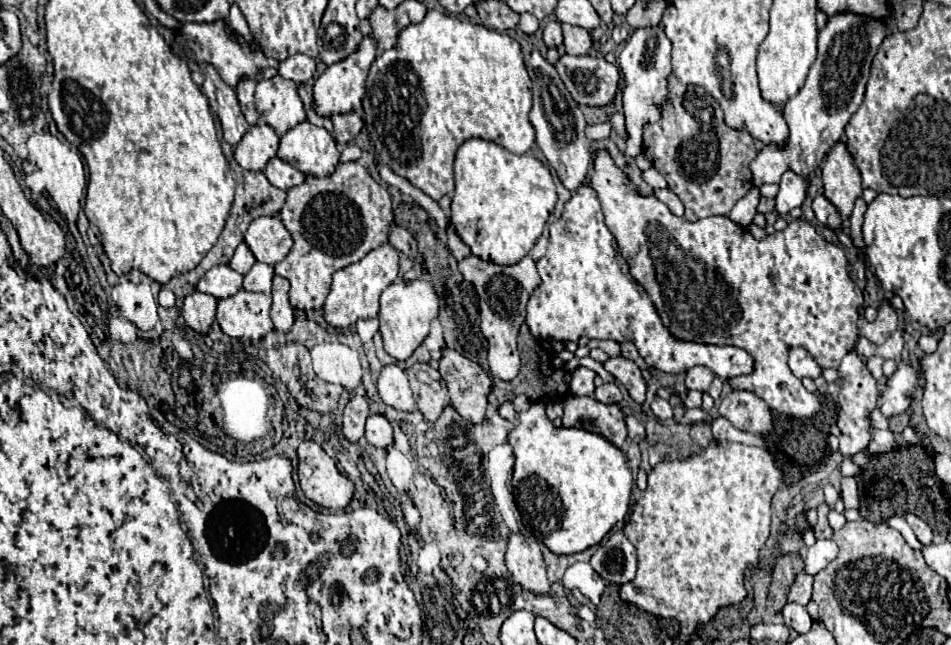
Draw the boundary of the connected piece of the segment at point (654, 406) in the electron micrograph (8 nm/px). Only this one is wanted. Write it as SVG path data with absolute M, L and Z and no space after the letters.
M655 396L655 400L651 402L651 410L655 412L655 416L659 420L671 420L673 418L673 410L671 410L669 402L663 400L663 398L659 398L659 396Z

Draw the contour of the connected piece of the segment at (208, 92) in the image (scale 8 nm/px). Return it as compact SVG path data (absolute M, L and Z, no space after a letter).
M211 64L203 66L203 72L205 72L205 82L201 90L209 98L211 110L221 120L223 140L235 146L243 138L243 134L249 130L249 124L245 116L241 114L241 108L237 102L237 92L235 88L231 88L227 82L221 80L219 72Z

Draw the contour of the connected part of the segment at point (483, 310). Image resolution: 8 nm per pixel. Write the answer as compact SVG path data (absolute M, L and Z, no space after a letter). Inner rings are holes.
M469 256L459 262L459 270L467 282L475 286L479 298L479 318L481 318L481 332L487 338L487 364L493 378L499 380L513 380L520 371L521 360L517 348L519 326L525 318L525 306L531 296L531 290L541 282L535 262L531 256L525 256L521 262L513 266L499 266L493 262L483 262L477 256Z

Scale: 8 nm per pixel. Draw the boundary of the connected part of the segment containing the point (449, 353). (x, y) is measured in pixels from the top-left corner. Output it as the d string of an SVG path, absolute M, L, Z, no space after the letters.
M443 348L439 374L447 382L451 406L469 422L481 424L485 418L487 396L491 392L489 374L473 360L455 350Z

